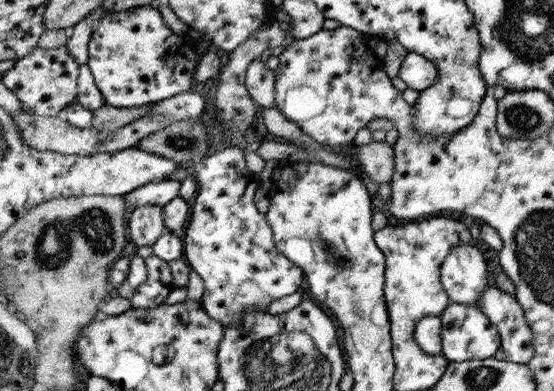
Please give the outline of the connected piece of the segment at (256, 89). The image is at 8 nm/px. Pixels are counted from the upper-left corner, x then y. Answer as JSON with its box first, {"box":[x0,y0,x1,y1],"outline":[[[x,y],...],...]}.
{"box":[245,58,275,111],"outline":[[[260,58],[254,59],[245,76],[249,94],[263,108],[263,111],[275,106],[275,72],[268,69]]]}

